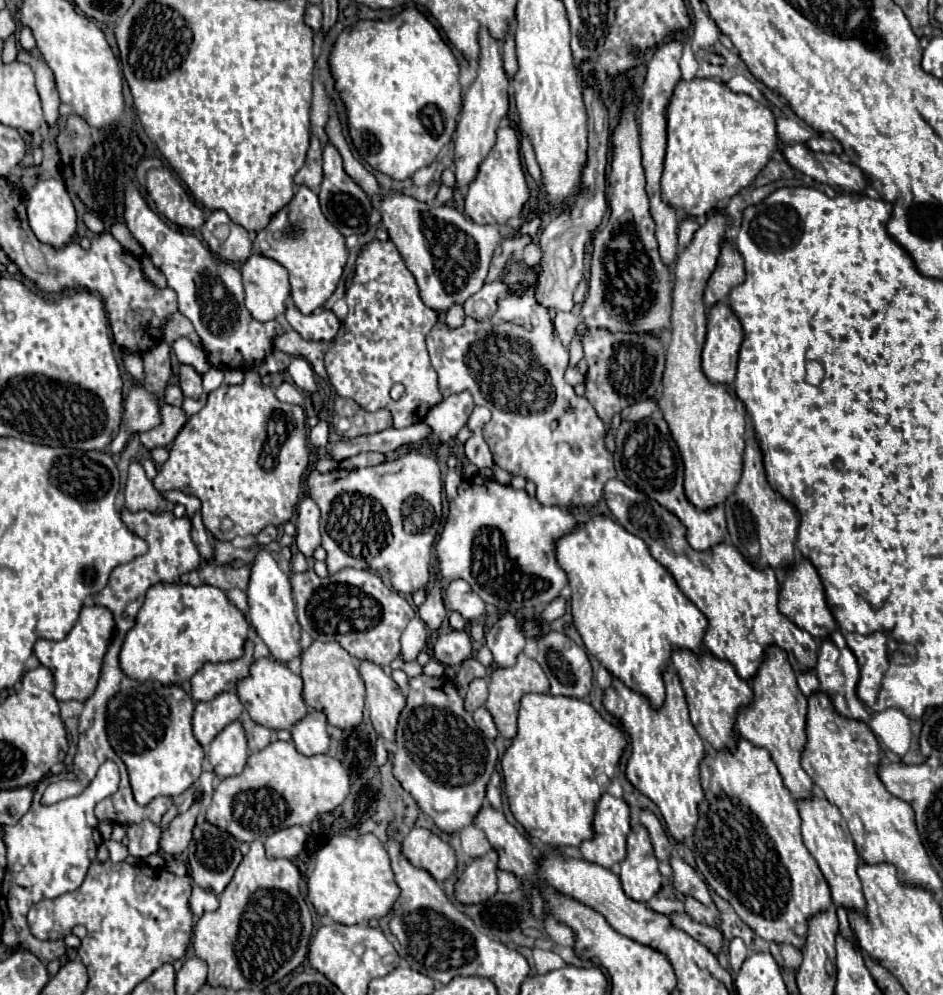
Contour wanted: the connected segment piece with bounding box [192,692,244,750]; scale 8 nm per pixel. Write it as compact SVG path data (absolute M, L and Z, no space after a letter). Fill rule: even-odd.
M222 692L210 702L198 702L194 710L194 734L196 740L202 744L204 750L208 750L214 736L226 728L230 722L238 720L244 712L242 702L232 692Z

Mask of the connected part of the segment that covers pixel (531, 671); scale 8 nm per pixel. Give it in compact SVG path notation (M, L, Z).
M520 654L518 662L512 668L494 668L494 672L490 676L490 696L488 696L486 708L492 714L500 736L508 738L508 740L512 740L516 736L518 708L520 708L520 698L524 694L530 694L530 692L548 692L548 690L550 690L550 682L548 682L546 674L544 674L544 670L540 668L540 664L536 660L528 658L526 654Z

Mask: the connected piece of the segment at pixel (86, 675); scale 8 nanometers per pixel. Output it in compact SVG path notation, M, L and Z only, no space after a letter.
M84 606L80 612L78 622L70 630L70 634L60 640L38 640L34 646L34 652L42 666L46 666L56 680L56 690L54 696L64 702L64 700L80 700L84 702L90 698L96 690L100 670L102 670L102 660L108 650L108 642L114 632L114 616L108 608L102 606Z

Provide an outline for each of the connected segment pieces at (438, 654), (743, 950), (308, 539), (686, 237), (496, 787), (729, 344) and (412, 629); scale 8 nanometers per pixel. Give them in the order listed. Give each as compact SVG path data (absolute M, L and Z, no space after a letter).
M450 630L438 636L434 658L444 666L458 666L472 656L472 638L466 630Z
M732 938L730 946L728 946L728 956L730 956L730 966L734 972L740 970L744 958L748 956L748 948L744 946L744 942L740 938Z
M306 496L298 504L298 522L296 522L296 544L298 550L312 558L316 546L320 546L320 508L316 502Z
M686 218L686 220L680 224L680 228L678 228L678 244L680 244L680 246L688 246L696 230L698 230L698 222L694 222L692 218Z
M494 772L490 782L488 782L488 790L486 790L486 798L488 802L494 806L494 808L500 808L500 794L502 794L502 780L500 780L500 774Z
M716 304L708 312L708 334L702 348L702 370L712 384L732 384L736 378L738 350L744 332L740 320L726 304Z
M418 616L412 618L402 634L402 658L406 662L416 660L418 652L426 646L426 636L428 636L426 624Z

